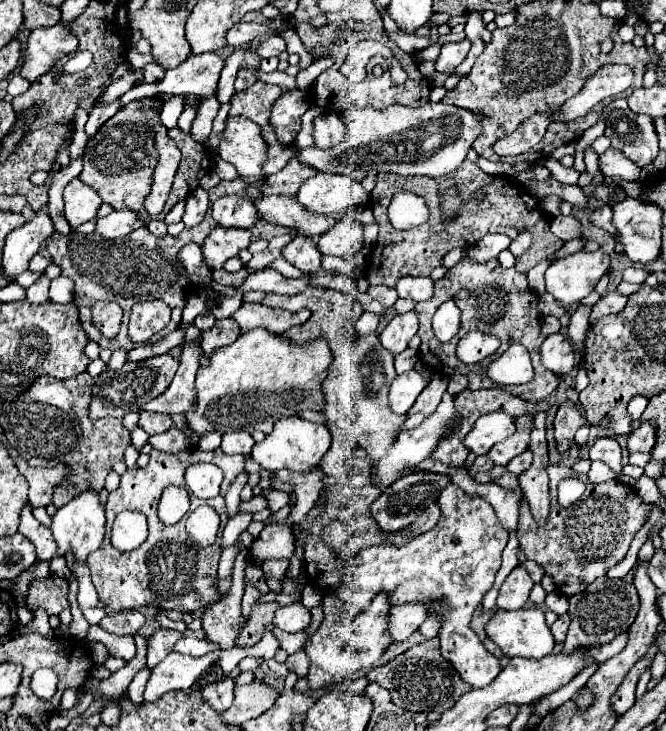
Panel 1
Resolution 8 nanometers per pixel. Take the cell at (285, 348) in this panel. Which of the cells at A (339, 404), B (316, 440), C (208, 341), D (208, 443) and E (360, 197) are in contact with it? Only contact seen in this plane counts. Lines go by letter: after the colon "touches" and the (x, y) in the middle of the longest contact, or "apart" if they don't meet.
A: touches (327, 367)
B: touches (280, 418)
C: touches (225, 345)
D: touches (210, 432)
E: apart

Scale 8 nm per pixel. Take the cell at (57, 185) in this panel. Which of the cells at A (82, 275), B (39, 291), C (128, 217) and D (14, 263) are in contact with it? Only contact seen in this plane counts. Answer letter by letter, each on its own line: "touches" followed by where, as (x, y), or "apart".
A: touches (63, 233)
B: apart
C: apart
D: touches (51, 217)

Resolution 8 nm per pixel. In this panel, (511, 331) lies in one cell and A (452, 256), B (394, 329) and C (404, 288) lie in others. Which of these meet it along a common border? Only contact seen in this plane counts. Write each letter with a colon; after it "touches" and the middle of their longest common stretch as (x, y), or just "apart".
A: touches (457, 263)
B: touches (418, 320)
C: touches (431, 297)

